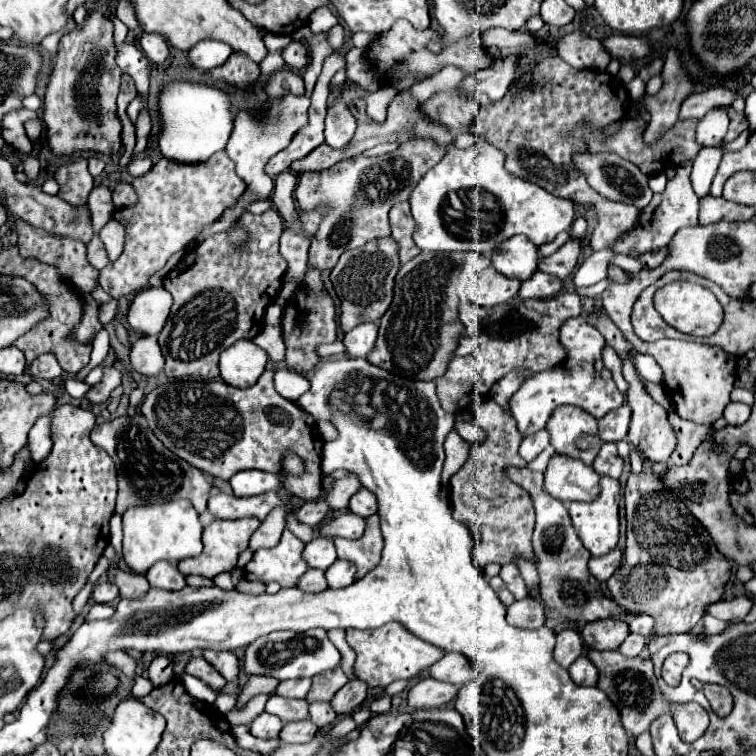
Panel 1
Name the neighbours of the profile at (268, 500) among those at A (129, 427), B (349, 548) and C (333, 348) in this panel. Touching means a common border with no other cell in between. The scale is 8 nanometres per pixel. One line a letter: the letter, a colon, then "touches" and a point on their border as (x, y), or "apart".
A: touches (208, 498)
B: apart
C: apart

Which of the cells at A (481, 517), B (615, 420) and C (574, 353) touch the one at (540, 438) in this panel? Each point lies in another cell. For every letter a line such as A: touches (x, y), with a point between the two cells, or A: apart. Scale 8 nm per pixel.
A: touches (519, 452)
B: apart
C: touches (534, 432)

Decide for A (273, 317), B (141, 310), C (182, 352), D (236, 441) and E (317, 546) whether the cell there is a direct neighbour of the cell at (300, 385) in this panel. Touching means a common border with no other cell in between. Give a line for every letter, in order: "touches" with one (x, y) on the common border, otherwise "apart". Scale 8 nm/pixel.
A: apart
B: apart
C: apart
D: touches (279, 392)
E: apart

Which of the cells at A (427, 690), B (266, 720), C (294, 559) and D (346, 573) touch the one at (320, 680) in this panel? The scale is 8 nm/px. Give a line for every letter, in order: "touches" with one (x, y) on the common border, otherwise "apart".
A: apart
B: apart
C: apart
D: apart

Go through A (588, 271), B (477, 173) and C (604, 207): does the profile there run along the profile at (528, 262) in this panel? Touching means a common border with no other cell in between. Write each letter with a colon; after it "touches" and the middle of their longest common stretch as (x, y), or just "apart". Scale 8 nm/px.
A: apart
B: touches (518, 235)
C: apart

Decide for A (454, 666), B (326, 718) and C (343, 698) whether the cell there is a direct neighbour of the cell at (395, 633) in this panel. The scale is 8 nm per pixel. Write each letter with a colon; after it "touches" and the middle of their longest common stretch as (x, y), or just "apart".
A: touches (437, 660)
B: apart
C: touches (363, 680)

